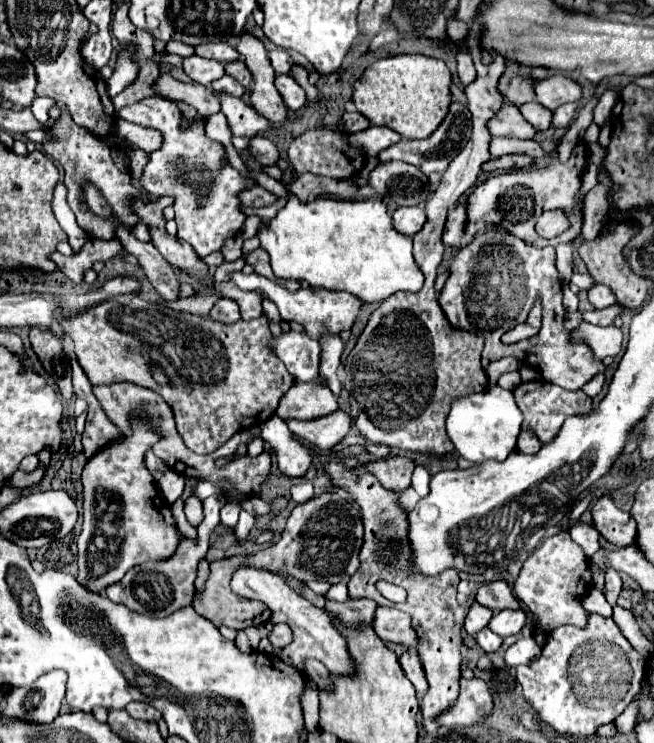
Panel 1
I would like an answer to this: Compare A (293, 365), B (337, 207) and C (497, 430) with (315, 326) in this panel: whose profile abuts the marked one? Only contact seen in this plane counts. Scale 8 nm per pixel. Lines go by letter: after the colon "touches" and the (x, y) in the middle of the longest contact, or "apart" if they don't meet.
A: touches (310, 337)
B: touches (338, 290)
C: apart

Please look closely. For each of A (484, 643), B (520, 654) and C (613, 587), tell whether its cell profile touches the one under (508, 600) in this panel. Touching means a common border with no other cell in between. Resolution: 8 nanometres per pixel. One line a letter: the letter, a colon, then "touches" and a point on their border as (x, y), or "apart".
A: apart
B: apart
C: apart

